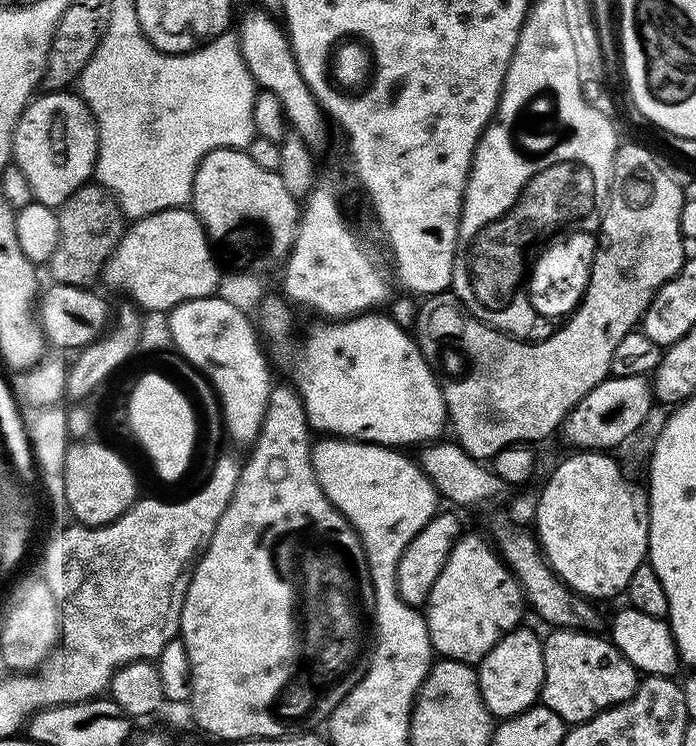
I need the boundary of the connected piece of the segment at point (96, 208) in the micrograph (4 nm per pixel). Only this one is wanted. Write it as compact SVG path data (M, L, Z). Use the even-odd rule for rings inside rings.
M98 182L83 184L66 202L60 205L56 212L58 218L58 246L54 246L54 254L50 254L46 271L52 275L51 279L58 284L66 286L78 286L79 288L92 288L95 280L101 279L106 262L111 258L112 251L118 246L118 242L126 231L126 217L120 211L120 203L112 196L112 193Z

